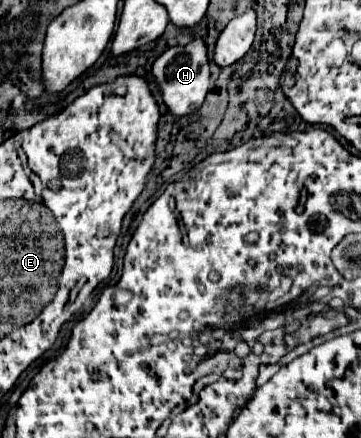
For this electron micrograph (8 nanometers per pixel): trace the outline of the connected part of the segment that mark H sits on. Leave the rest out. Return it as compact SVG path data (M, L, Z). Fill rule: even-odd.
M195 39L187 47L171 47L153 63L153 83L157 85L163 103L167 105L167 111L173 117L185 117L193 111L197 111L209 91L209 59L207 59L207 47L203 41Z

